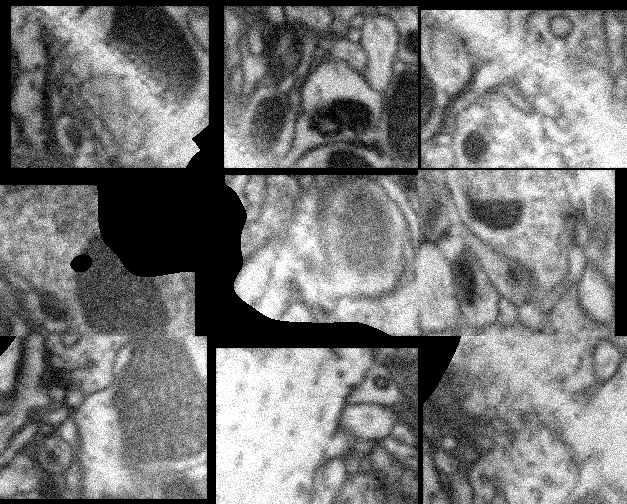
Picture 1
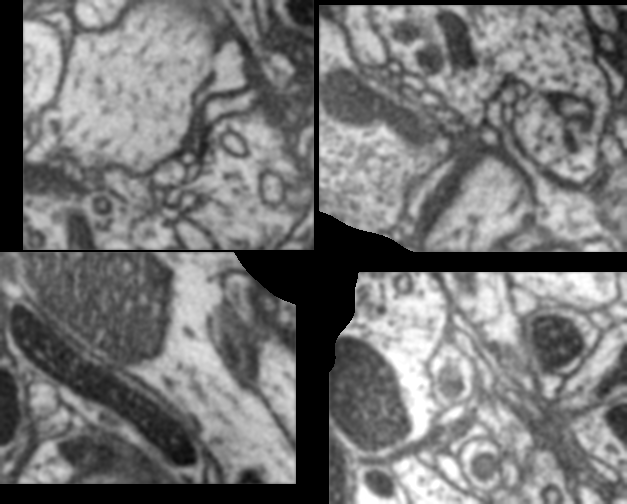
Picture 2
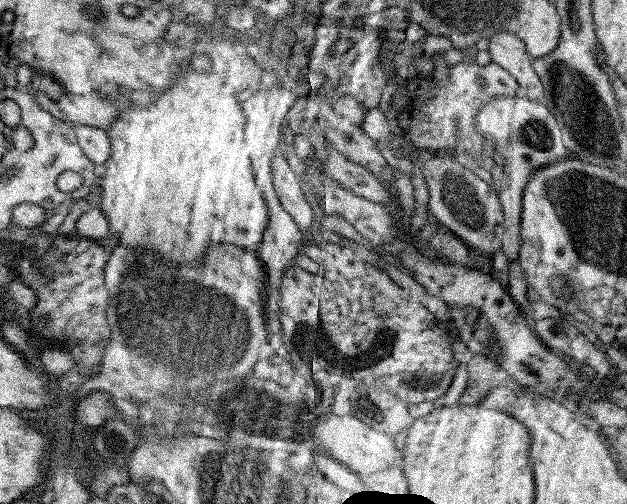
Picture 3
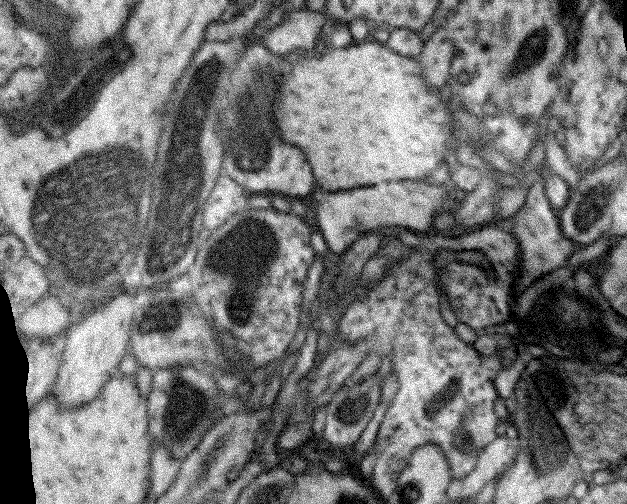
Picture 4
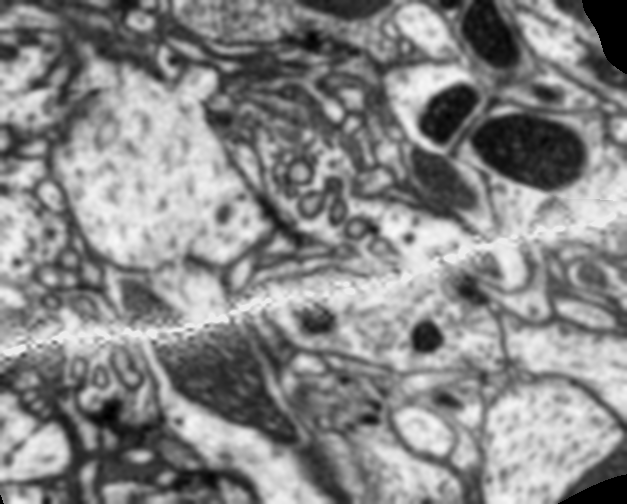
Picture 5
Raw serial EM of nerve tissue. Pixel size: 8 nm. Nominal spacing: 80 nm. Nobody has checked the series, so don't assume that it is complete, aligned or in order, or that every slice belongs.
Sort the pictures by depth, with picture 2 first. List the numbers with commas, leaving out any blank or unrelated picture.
2, 4, 3, 1, 5

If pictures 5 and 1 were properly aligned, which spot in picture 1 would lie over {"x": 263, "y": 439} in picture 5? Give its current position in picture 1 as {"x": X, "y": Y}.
{"x": 114, "y": 486}

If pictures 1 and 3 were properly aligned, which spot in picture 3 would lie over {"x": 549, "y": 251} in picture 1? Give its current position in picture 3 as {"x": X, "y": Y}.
{"x": 431, "y": 356}

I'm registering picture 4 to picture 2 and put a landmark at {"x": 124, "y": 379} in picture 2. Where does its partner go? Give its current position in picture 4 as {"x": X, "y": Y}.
{"x": 165, "y": 157}

